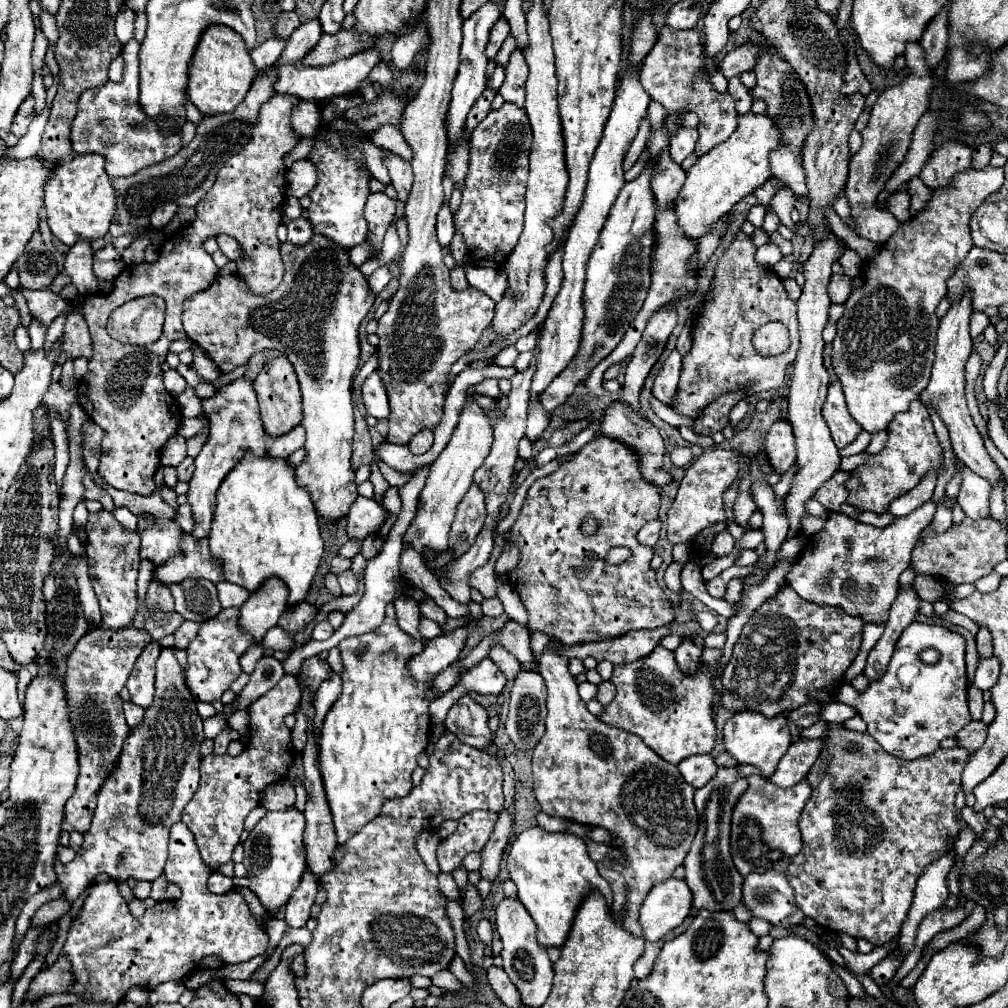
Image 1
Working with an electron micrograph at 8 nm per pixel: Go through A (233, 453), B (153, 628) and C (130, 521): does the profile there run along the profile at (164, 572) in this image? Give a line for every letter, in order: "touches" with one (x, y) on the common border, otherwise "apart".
A: touches (197, 539)
B: touches (160, 583)
C: apart

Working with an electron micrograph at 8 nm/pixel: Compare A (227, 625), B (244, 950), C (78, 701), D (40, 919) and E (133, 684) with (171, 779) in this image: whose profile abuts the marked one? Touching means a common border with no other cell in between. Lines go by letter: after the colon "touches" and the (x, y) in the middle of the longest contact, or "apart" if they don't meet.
A: touches (187, 686)
B: touches (168, 845)
C: touches (105, 782)
D: touches (66, 899)
E: touches (154, 680)

